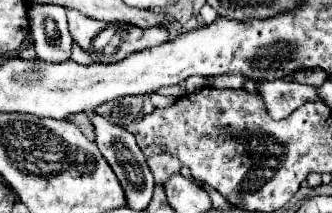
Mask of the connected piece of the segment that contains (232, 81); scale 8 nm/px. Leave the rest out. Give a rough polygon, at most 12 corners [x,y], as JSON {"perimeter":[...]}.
{"perimeter":[[242,74],[214,76],[214,88],[244,88],[250,78]]}

